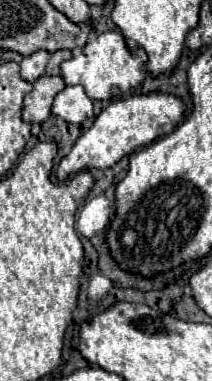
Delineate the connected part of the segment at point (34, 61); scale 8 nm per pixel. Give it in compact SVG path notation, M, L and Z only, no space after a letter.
M39 50L31 56L25 56L23 62L19 64L21 66L21 76L29 82L35 82L39 76L45 74L45 66L51 58L51 52L45 52L45 50Z

